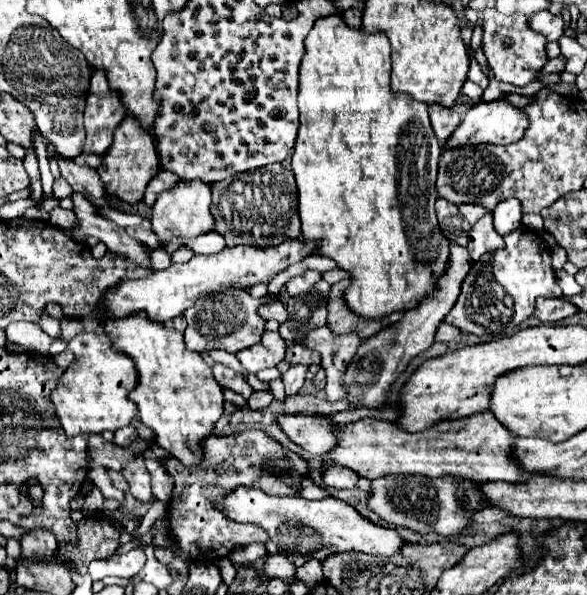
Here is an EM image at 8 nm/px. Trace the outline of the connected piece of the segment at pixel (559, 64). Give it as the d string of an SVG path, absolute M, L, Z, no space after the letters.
M557 56L557 58L551 58L551 60L547 60L547 64L541 68L541 72L539 72L539 76L537 76L537 80L541 80L545 74L555 74L555 72L563 72L565 70L565 60L563 60L563 56Z

